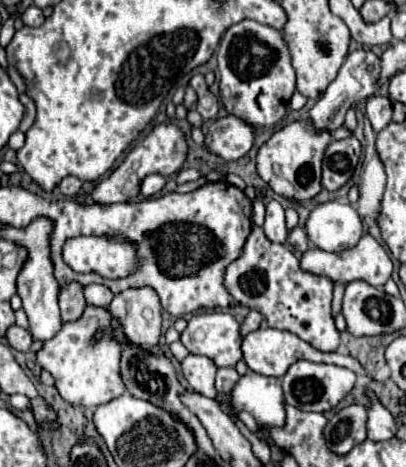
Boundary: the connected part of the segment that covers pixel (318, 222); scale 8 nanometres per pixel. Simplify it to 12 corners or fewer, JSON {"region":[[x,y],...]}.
{"region":[[348,203],[312,209],[308,239],[324,251],[354,247],[362,219]]}

